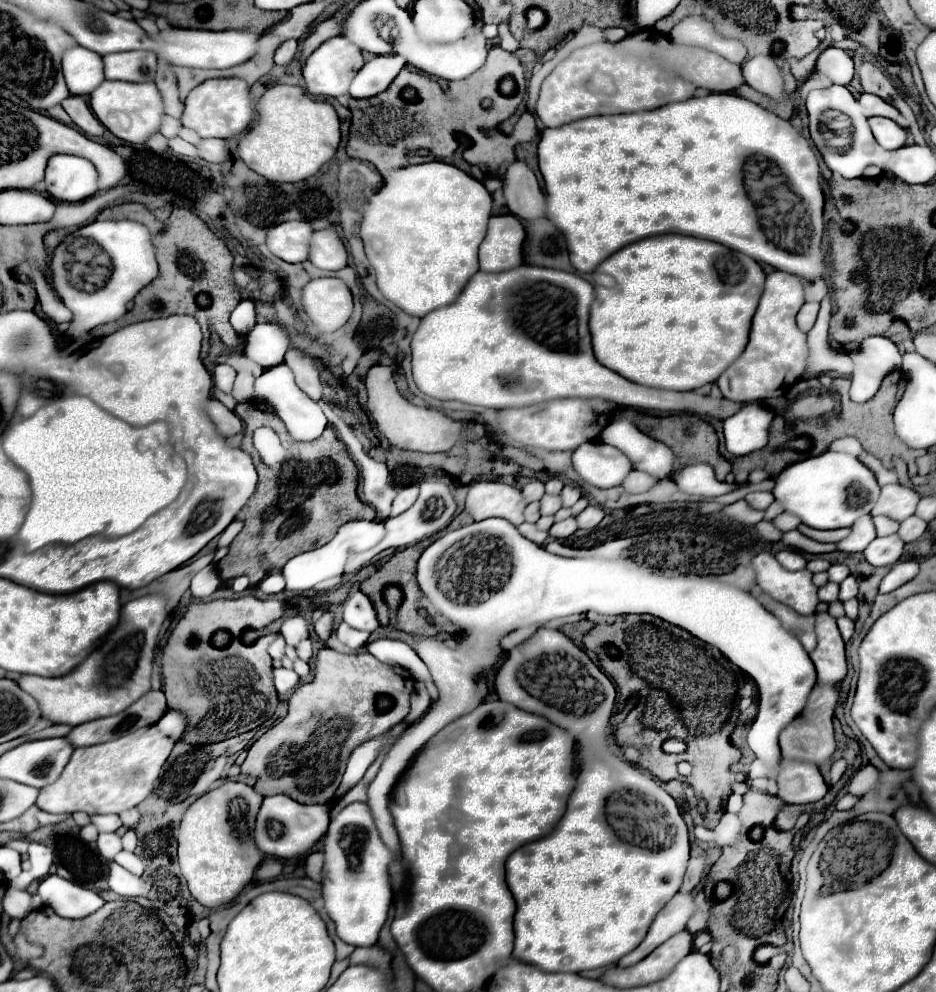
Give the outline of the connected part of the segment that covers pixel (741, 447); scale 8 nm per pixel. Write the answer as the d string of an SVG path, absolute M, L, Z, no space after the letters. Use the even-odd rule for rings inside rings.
M746 404L736 416L726 420L726 436L738 436L738 456L746 456L768 444L770 422L770 412L760 404Z

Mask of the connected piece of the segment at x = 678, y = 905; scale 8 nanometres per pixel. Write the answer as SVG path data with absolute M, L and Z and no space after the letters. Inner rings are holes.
M678 892L654 918L654 922L650 924L650 930L646 934L646 938L642 940L642 944L638 948L634 948L630 954L622 956L618 960L618 966L628 968L634 966L636 962L644 960L654 948L658 948L662 942L666 942L668 938L672 938L674 934L682 932L686 928L686 922L690 918L690 914L694 912L694 896L692 894L682 894Z

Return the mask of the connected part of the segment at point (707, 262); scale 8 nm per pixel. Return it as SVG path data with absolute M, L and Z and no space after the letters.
M662 234L628 244L604 260L596 272L590 274L596 292L590 308L590 336L596 360L600 360L606 368L612 368L612 372L652 388L696 390L704 384L716 382L732 360L744 352L750 320L762 296L766 278L756 260L736 256L740 264L744 264L744 280L738 284L720 282L714 262L722 252L732 254L726 246L710 240L682 234Z

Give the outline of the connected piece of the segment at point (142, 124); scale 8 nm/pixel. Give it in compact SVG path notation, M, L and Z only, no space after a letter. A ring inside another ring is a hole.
M104 80L92 94L90 94L90 110L100 120L104 128L108 128L116 138L144 144L154 132L158 132L160 120L164 116L162 96L154 82L148 84L128 84L128 82L112 82Z

